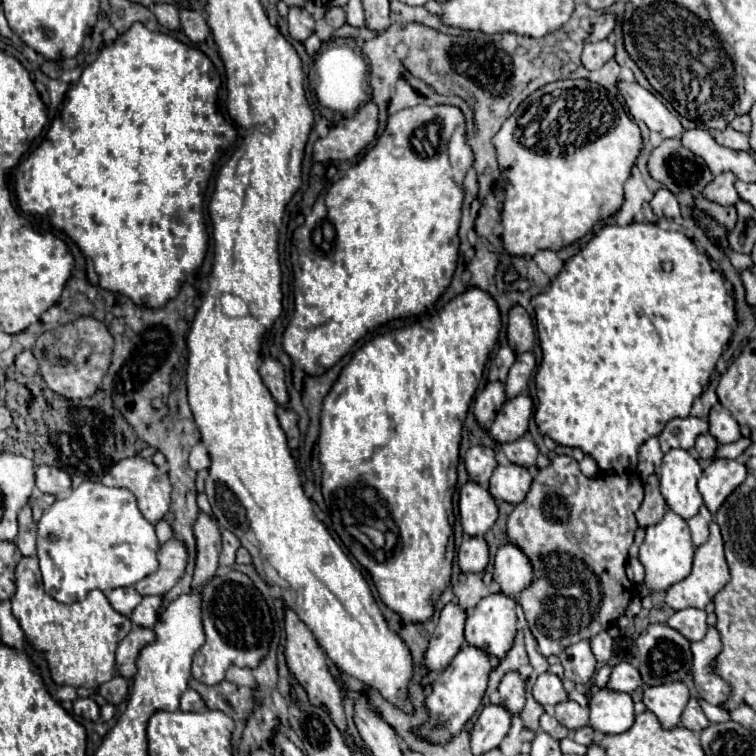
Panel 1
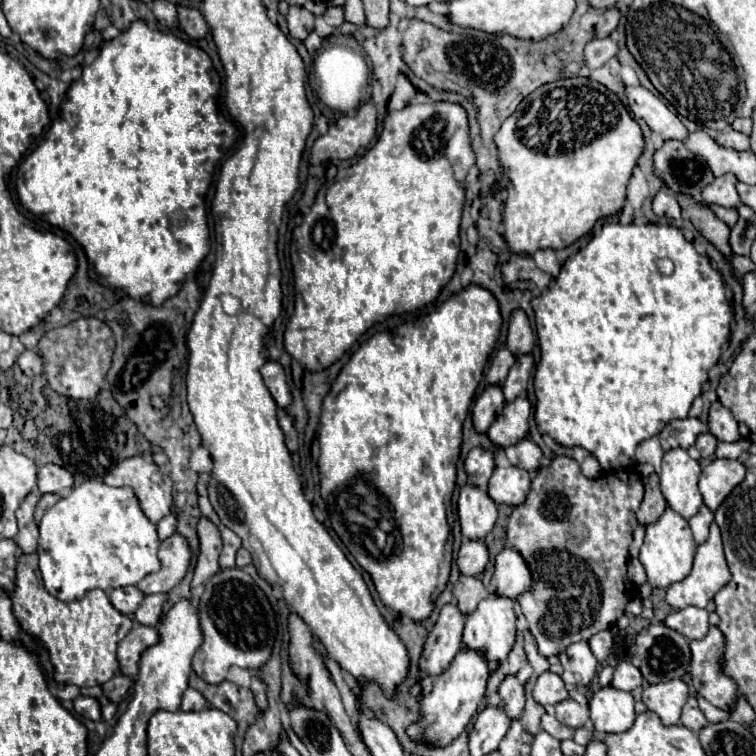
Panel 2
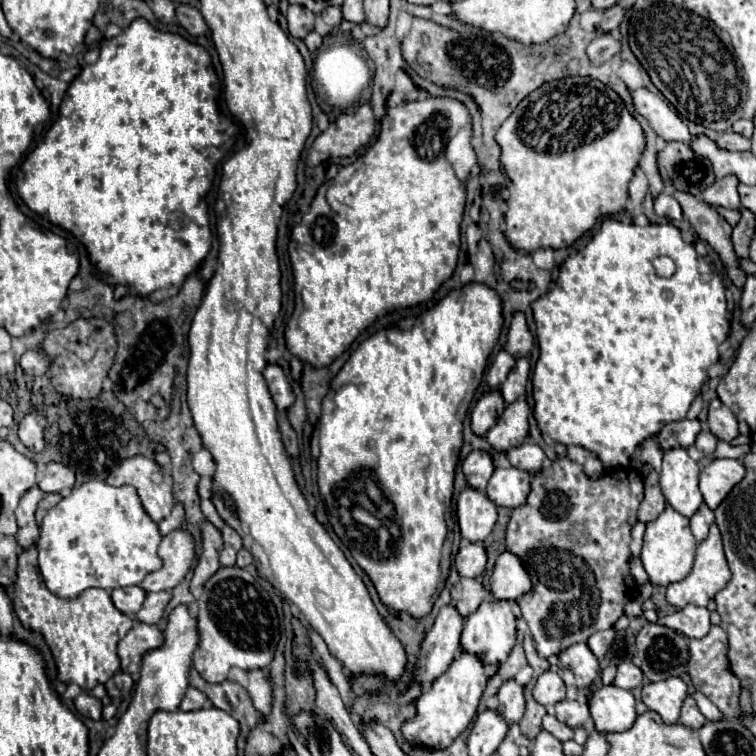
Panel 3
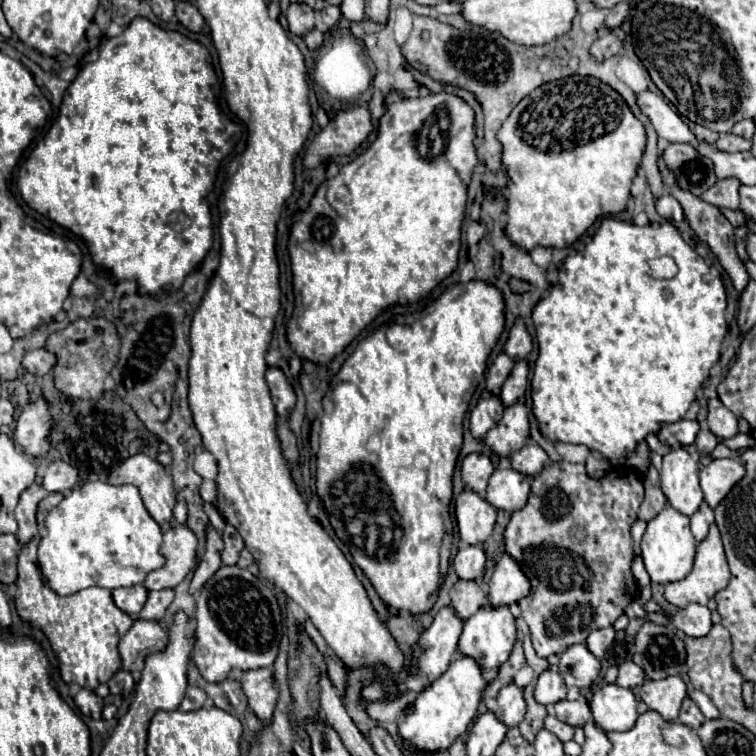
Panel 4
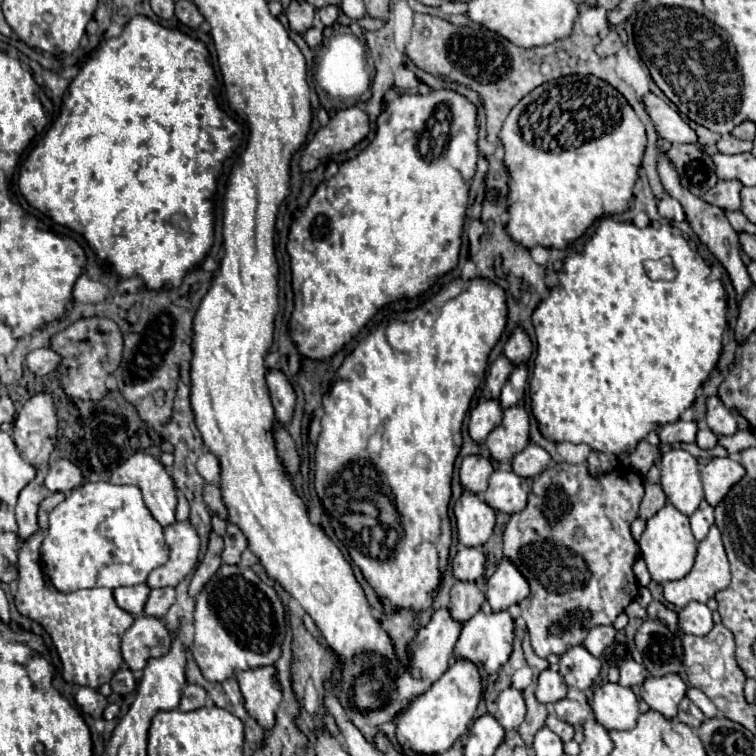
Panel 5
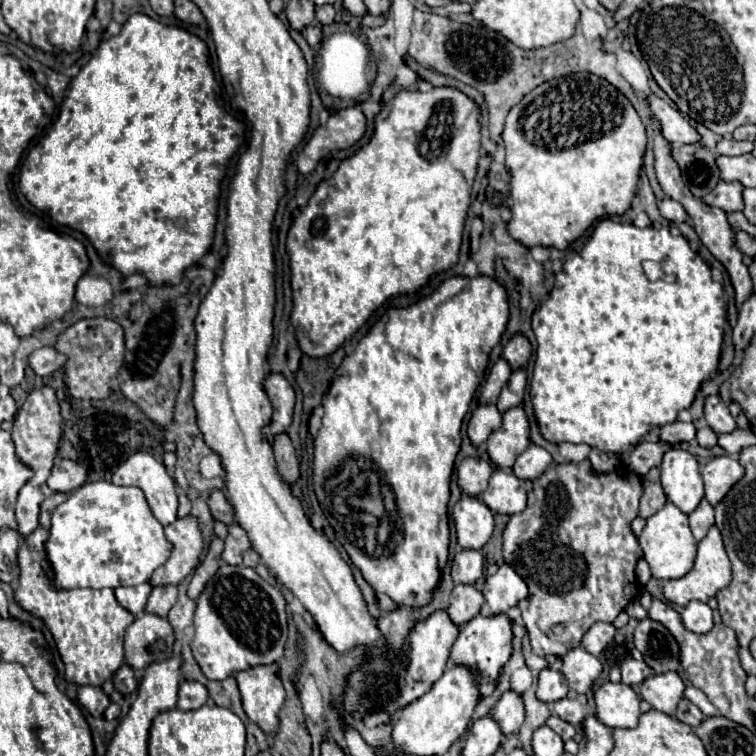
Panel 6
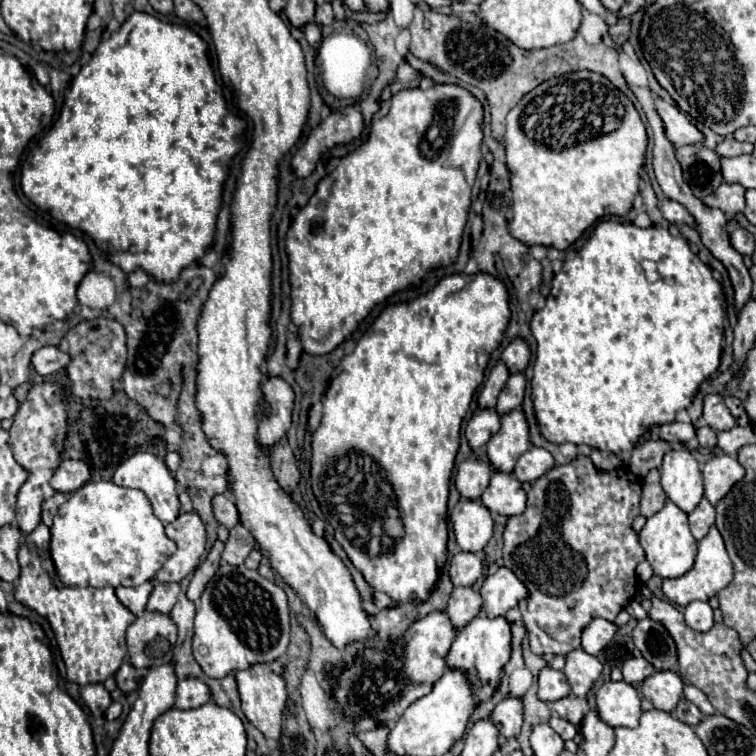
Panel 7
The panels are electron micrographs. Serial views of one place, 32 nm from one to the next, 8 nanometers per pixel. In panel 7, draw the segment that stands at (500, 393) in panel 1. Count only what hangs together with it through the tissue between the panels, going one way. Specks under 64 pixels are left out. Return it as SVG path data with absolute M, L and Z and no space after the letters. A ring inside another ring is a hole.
M478 410L468 426L466 426L466 440L474 452L480 452L492 434L500 430L500 416L496 410Z

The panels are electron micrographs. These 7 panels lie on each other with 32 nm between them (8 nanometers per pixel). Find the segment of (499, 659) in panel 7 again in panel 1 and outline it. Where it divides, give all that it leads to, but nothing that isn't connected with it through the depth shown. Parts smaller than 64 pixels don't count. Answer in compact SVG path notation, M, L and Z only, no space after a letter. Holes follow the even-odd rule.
M502 592L490 594L468 614L464 638L490 658L504 658L516 636L516 602Z

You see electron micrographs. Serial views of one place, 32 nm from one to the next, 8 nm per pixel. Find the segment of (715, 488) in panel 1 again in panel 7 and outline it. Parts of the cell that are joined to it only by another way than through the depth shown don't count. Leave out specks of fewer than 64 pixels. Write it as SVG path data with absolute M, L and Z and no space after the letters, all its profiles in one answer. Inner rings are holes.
M718 454L704 466L704 494L712 506L716 506L730 488L744 478L744 468L734 456Z

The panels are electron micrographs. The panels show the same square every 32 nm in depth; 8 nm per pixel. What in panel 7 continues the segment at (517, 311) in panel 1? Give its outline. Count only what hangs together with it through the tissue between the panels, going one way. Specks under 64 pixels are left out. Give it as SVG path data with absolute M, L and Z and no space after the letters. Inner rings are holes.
M514 340L512 344L508 344L502 352L502 362L506 364L506 368L510 370L510 374L518 374L524 372L524 368L530 362L530 350L528 344L524 340Z

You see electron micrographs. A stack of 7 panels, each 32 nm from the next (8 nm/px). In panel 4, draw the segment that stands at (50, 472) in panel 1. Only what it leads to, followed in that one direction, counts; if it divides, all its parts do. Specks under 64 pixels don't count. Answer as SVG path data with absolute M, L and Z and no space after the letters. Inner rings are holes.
M64 460L50 462L50 466L46 468L44 478L42 478L42 486L48 492L68 492L76 484L78 484L78 470Z

